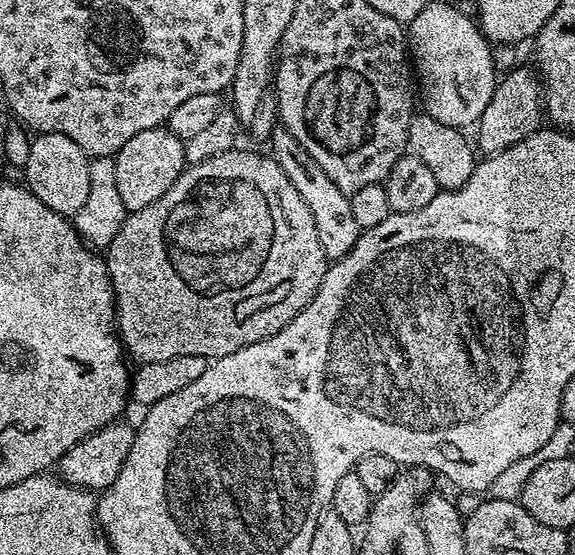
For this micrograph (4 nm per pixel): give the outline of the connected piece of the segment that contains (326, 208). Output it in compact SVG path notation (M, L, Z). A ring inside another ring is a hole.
M277 127L273 131L270 156L285 171L287 178L294 184L295 190L314 215L319 243L322 245L324 254L330 261L344 258L353 249L354 243L362 232L358 223L355 222L354 211L351 210L351 198L322 171L319 163L301 147L298 139L294 139L294 135L290 135L288 129Z

